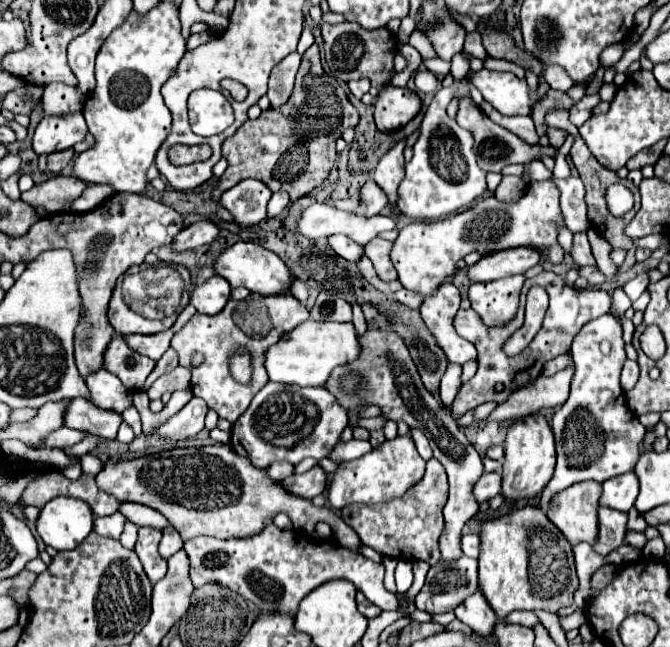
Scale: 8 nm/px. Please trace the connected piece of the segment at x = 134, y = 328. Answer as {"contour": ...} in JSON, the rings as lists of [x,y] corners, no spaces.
{"contour":[[[121,284],[115,286],[113,298],[109,302],[109,322],[115,330],[115,334],[157,334],[165,328],[169,328],[177,318],[177,312],[163,320],[149,320],[137,312],[133,312],[125,302],[121,294]]]}

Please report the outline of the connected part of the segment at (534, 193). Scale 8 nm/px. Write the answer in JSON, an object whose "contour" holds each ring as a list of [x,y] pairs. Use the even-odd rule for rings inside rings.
{"contour":[[[551,180],[531,182],[523,198],[515,204],[505,204],[499,202],[495,196],[489,196],[479,198],[473,208],[439,222],[411,222],[399,232],[389,256],[401,284],[407,290],[429,296],[441,282],[453,276],[455,264],[473,250],[487,256],[489,252],[505,248],[529,246],[545,252],[551,264],[561,264],[563,248],[557,244],[557,226],[561,222],[563,214],[559,208],[559,188]]]}

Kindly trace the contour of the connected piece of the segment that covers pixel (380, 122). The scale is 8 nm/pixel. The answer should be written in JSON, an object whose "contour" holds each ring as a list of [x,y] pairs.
{"contour":[[[385,86],[375,98],[375,124],[381,132],[391,132],[405,126],[421,108],[421,100],[409,88]]]}

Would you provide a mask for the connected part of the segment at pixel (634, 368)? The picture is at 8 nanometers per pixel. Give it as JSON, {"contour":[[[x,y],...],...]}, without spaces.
{"contour":[[[627,360],[625,366],[623,366],[623,372],[621,372],[621,386],[623,386],[623,390],[631,390],[635,386],[637,378],[639,378],[639,366],[637,366],[637,362]]]}

